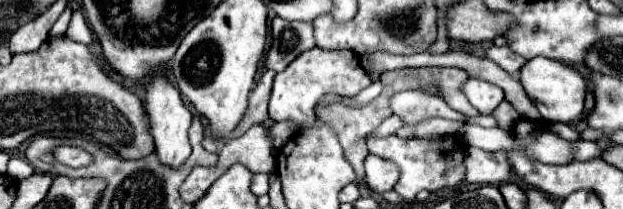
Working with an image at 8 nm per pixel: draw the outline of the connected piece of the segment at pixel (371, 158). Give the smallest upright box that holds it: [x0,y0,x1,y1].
[364,155,400,193]

